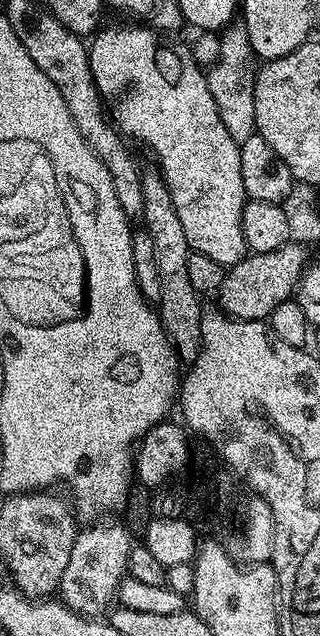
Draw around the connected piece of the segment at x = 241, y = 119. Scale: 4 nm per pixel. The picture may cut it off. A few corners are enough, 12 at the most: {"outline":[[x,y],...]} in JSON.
{"outline":[[243,24],[218,35],[206,71],[221,124],[237,143],[256,133],[253,53]]}

